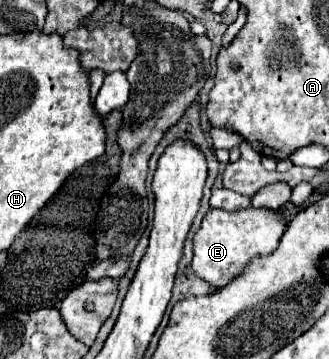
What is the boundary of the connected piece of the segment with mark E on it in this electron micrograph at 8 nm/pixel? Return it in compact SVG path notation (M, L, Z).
M246 207L240 211L210 209L202 219L202 227L194 235L194 259L192 269L198 277L208 281L214 289L222 289L232 277L236 277L254 255L272 253L278 247L288 221L272 209Z

